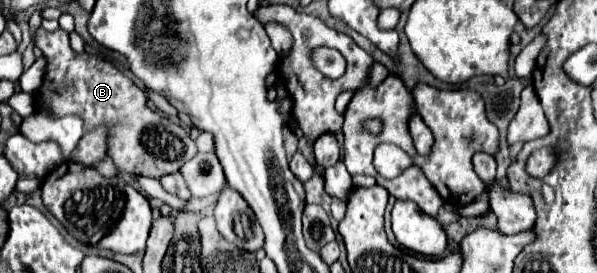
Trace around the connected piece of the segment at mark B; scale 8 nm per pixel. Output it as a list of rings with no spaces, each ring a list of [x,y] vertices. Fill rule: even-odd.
[[[40,26],[34,34],[34,44],[48,58],[44,84],[40,92],[34,94],[36,104],[48,106],[56,116],[82,116],[84,130],[90,130],[98,124],[110,126],[108,156],[120,170],[148,178],[162,178],[166,174],[178,172],[184,162],[196,156],[198,148],[182,126],[166,118],[164,130],[164,118],[146,108],[146,94],[116,66],[102,60],[100,56],[92,56],[88,52],[76,54],[70,48],[68,32],[62,28],[48,32]]]

